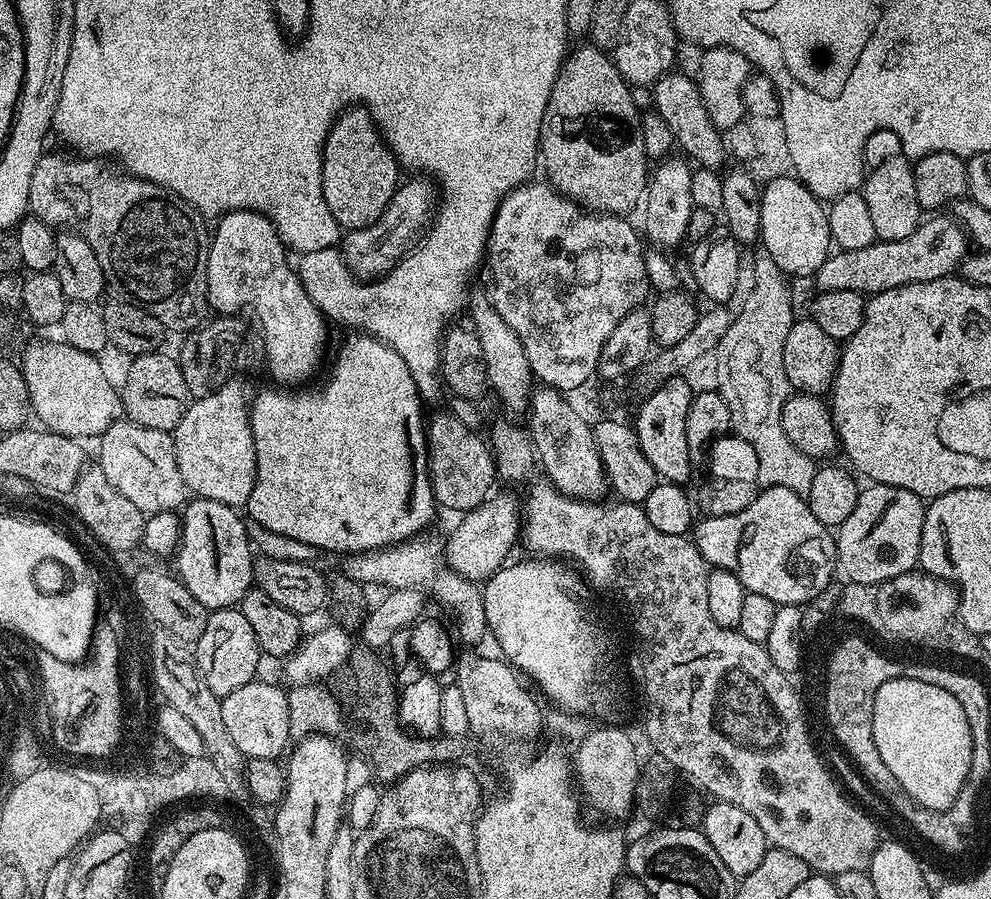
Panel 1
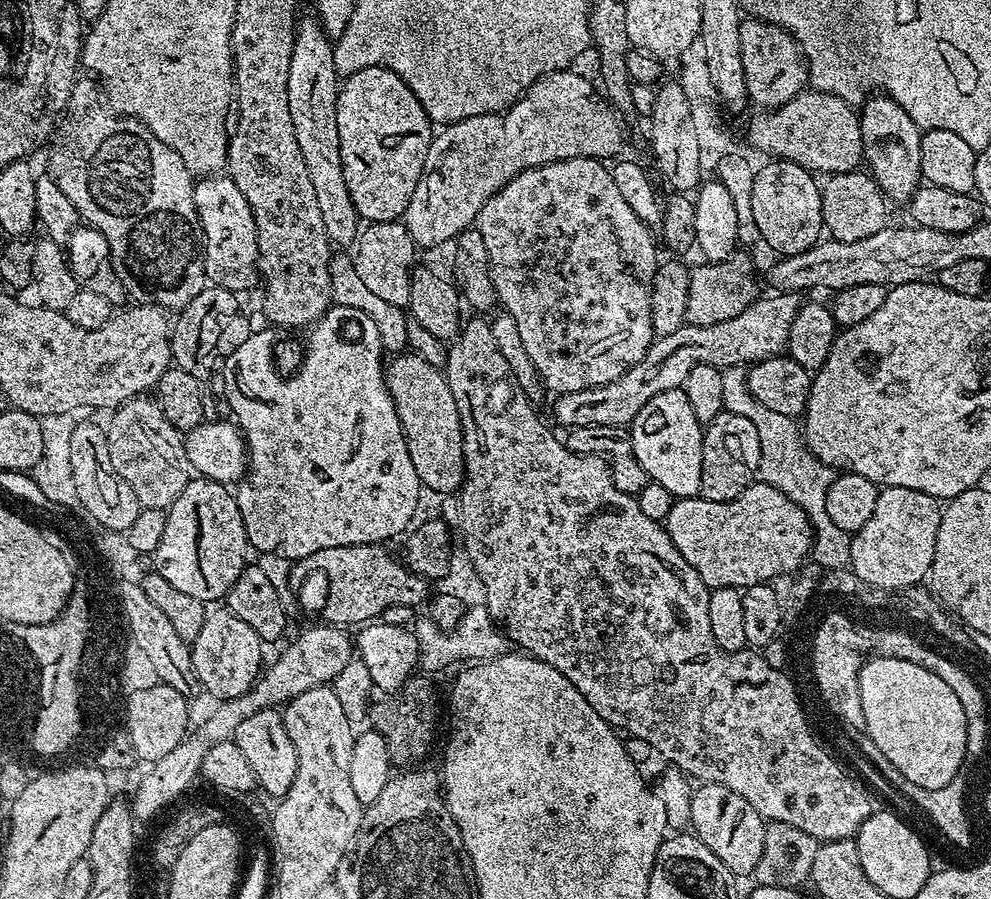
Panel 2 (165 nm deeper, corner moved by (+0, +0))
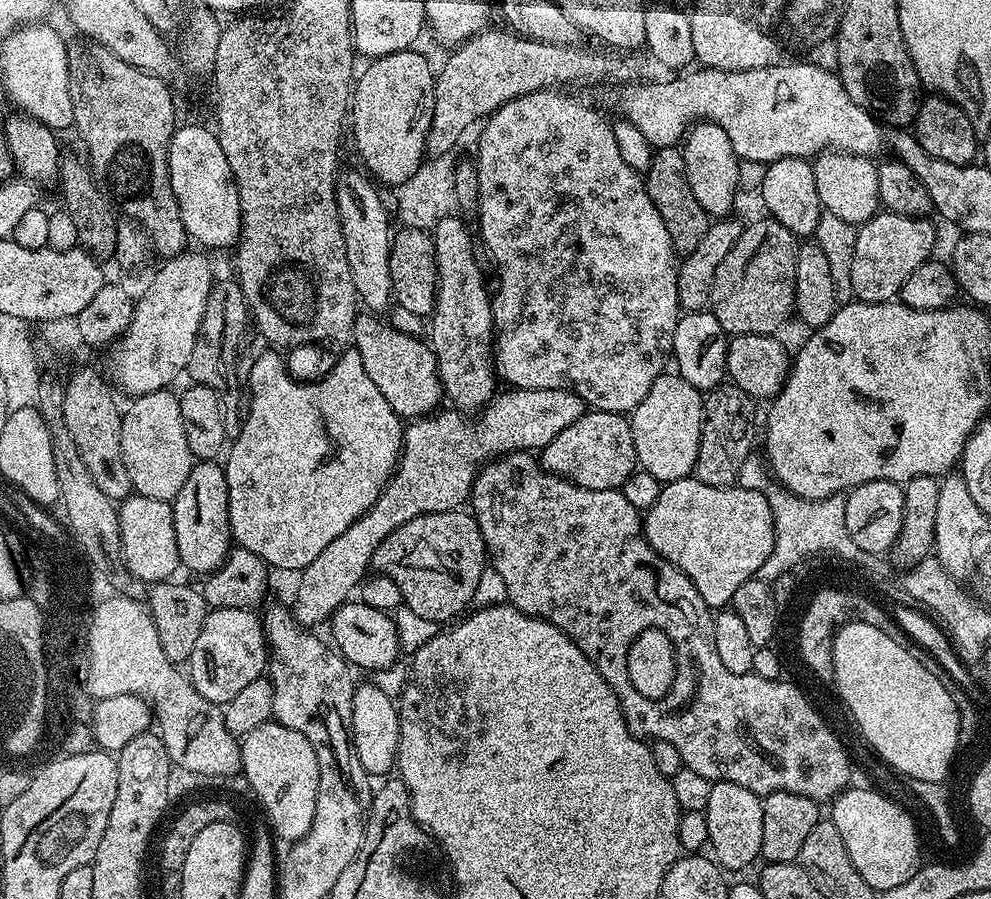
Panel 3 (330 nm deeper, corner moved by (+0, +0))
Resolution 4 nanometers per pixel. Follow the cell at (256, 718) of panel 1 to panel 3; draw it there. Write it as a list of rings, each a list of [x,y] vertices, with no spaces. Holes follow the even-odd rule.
[[[273,718],[242,737],[240,767],[242,776],[248,779],[253,794],[260,799],[260,804],[268,815],[264,816],[271,835],[277,841],[295,842],[302,839],[310,830],[310,822],[314,822],[314,806],[318,798],[318,754],[314,754],[314,746],[310,746],[310,741],[302,734],[298,734],[298,730],[282,726]]]

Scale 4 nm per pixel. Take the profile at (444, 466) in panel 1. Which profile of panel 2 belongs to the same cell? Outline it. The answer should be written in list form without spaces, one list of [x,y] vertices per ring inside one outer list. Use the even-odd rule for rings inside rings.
[[[411,350],[401,351],[387,361],[384,381],[390,390],[398,422],[406,438],[406,450],[410,450],[410,462],[418,474],[421,485],[432,492],[459,493],[464,485],[464,439],[462,418],[458,414],[458,402],[450,394],[448,380],[443,371],[426,362]]]

